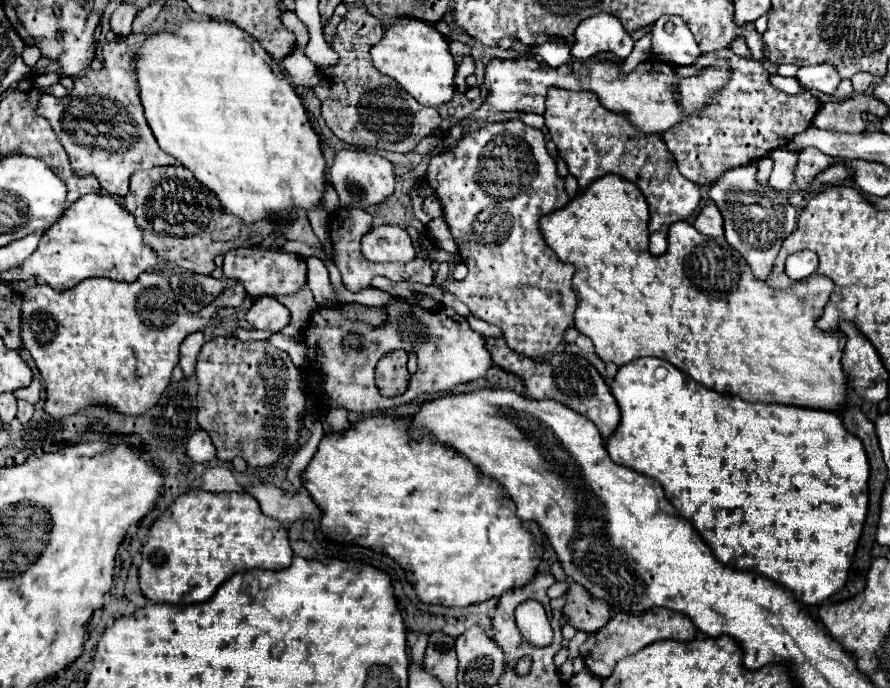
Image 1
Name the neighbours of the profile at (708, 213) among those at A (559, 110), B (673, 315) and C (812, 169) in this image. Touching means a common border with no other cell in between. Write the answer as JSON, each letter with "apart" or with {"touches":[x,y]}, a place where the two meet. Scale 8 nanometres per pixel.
{"A":{"touches":[696,213]},"B":{"touches":[704,234]},"C":"apart"}

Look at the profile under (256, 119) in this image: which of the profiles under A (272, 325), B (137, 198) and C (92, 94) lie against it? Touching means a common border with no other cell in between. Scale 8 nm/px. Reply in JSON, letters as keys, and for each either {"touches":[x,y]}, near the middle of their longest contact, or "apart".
{"A":"apart","B":{"touches":[220,202]},"C":{"touches":[145,115]}}

